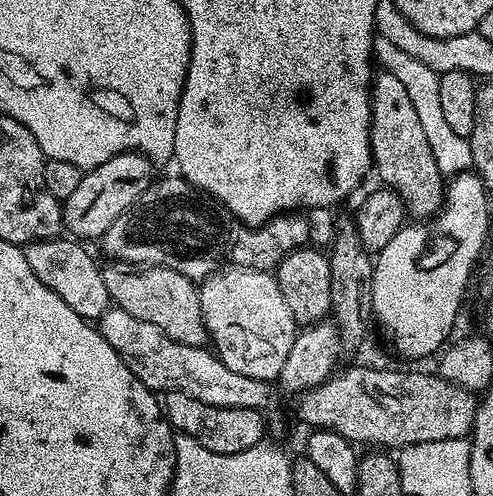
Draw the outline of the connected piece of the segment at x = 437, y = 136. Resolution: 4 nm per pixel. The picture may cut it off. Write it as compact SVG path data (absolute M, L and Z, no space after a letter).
M378 34L372 36L372 56L376 64L384 71L389 71L401 85L405 85L413 109L420 118L421 129L424 130L425 137L428 138L429 149L433 152L434 161L444 177L454 177L472 168L472 149L468 139L460 137L454 133L453 129L446 124L445 116L442 115L441 100L438 99L440 89L439 76L427 65L410 57L407 53L397 49L386 37Z

